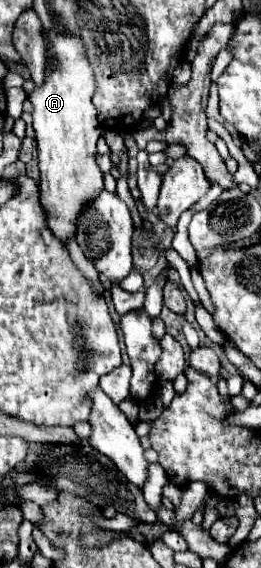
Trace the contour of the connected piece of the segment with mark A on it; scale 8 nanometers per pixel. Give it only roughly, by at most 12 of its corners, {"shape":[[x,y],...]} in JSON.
{"shape":[[44,34],[56,70],[30,94],[40,206],[66,246],[104,190],[94,72]]}

